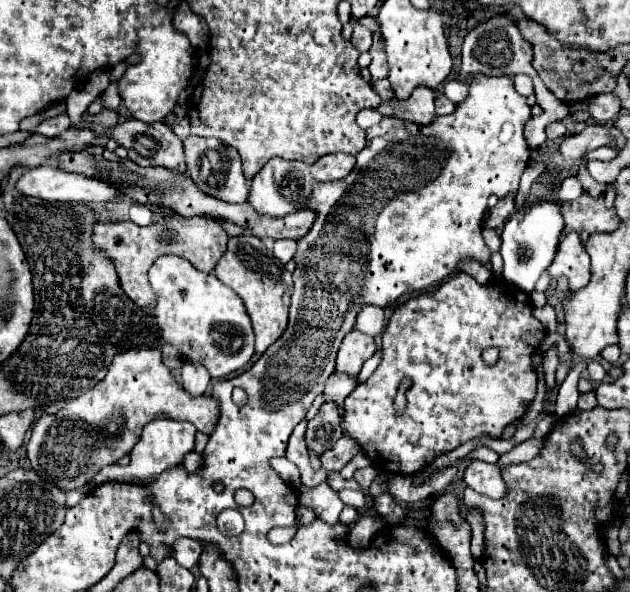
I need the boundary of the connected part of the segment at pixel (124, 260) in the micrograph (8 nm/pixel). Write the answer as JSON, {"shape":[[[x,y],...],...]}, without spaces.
{"shape":[[[166,216],[160,222],[154,222],[150,226],[138,226],[130,220],[124,222],[98,222],[94,226],[94,246],[100,250],[106,250],[108,256],[116,262],[116,272],[122,282],[122,290],[142,308],[148,304],[154,304],[156,296],[150,290],[148,284],[148,270],[152,262],[162,256],[162,254],[174,254],[182,256],[192,262],[202,272],[212,272],[216,262],[224,256],[226,252],[226,242],[228,234],[222,230],[220,222],[212,218],[182,218],[182,216]]]}

